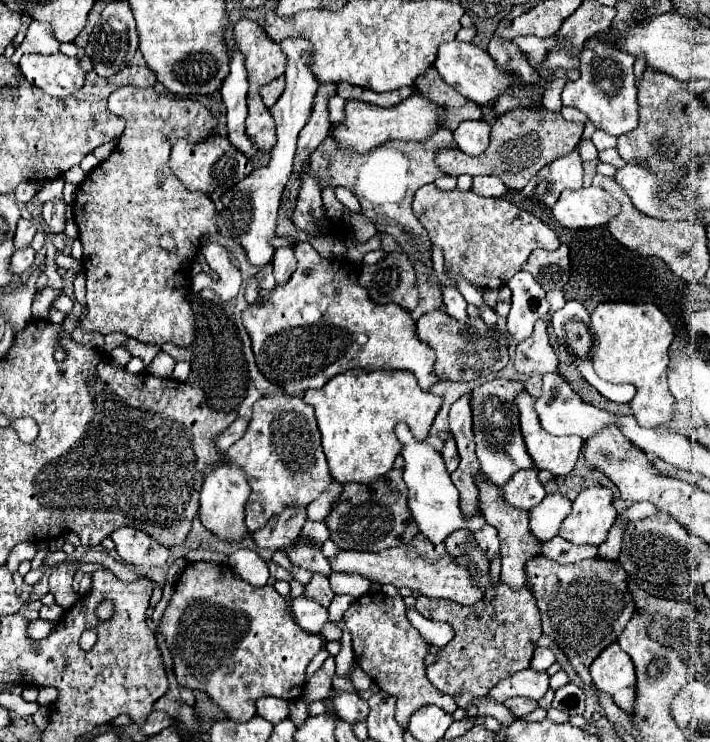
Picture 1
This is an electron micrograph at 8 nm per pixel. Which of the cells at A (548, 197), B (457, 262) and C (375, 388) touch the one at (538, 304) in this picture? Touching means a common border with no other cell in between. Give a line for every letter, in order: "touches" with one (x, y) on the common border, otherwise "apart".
A: apart
B: touches (512, 276)
C: apart

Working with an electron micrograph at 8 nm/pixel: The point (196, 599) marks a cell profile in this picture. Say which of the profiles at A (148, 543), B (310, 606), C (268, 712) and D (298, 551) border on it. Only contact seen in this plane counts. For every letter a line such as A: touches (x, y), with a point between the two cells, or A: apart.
A: apart
B: touches (297, 623)
C: touches (267, 695)
D: apart

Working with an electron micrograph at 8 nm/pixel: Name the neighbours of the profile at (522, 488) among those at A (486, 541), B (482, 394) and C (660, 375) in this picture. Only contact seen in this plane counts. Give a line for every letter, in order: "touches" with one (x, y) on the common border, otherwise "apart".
A: apart
B: touches (516, 472)
C: apart

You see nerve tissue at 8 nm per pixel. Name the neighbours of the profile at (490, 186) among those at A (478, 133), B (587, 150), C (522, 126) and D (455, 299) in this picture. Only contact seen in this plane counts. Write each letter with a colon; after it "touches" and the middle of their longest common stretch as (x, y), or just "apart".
A: apart
B: apart
C: touches (493, 175)
D: apart

